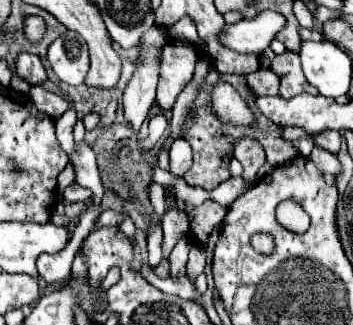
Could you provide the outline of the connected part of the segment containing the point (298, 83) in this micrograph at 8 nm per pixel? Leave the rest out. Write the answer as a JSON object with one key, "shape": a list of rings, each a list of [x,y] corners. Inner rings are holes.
{"shape":[[[288,51],[282,55],[276,55],[270,69],[274,69],[274,73],[280,77],[282,97],[294,97],[296,93],[316,93],[316,87],[312,87],[304,77],[298,55]]]}

